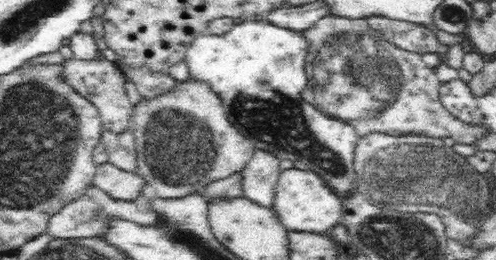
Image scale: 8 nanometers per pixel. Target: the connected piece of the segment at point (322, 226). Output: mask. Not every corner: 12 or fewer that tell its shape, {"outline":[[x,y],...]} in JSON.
{"outline":[[312,170],[280,172],[273,208],[287,230],[326,233],[343,197]]}

